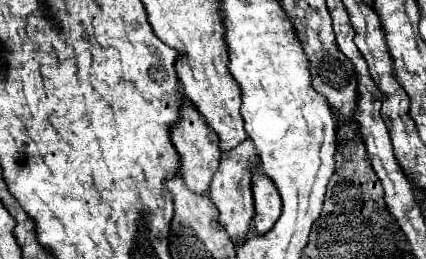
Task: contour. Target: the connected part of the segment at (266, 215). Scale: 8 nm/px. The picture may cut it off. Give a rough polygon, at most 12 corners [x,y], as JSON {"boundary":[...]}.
{"boundary":[[253,168],[253,222],[265,234],[281,216],[281,198],[269,176]]}

